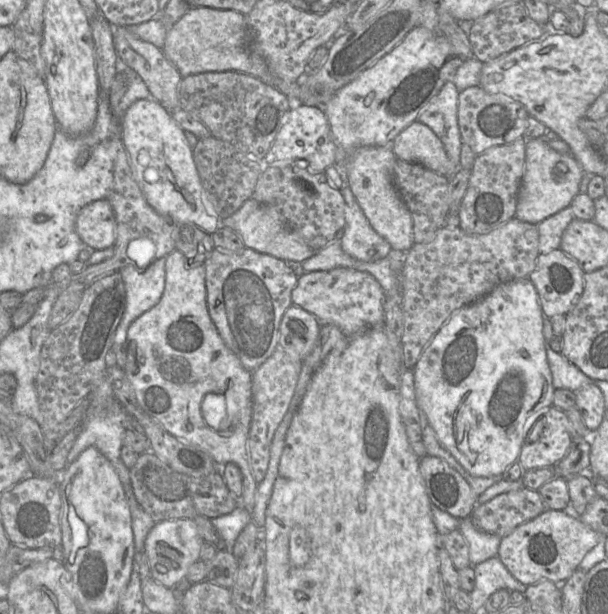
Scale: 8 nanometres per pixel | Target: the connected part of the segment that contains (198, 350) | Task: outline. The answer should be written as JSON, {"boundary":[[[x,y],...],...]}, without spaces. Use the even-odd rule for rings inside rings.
{"boundary":[[[175,249],[166,257],[165,264],[165,288],[163,295],[153,308],[142,314],[129,327],[126,339],[127,360],[124,367],[124,372],[134,390],[136,399],[140,407],[152,418],[156,419],[168,433],[177,437],[178,439],[189,443],[193,446],[205,451],[213,461],[219,465],[224,466],[226,463],[232,462],[236,464],[242,473],[242,495],[239,499],[239,504],[251,512],[255,503],[255,493],[258,483],[250,468],[249,452],[248,452],[248,436],[252,419],[252,372],[247,371],[241,364],[238,357],[225,345],[221,336],[214,325],[207,307],[206,297],[206,282],[205,282],[205,266],[204,263],[192,263],[179,250]],[[207,394],[217,394],[224,397],[224,403],[221,400],[216,401],[216,404],[221,403],[221,407],[226,409],[226,415],[229,417],[229,428],[227,430],[216,430],[210,427],[204,420],[202,414],[202,403]]]}

